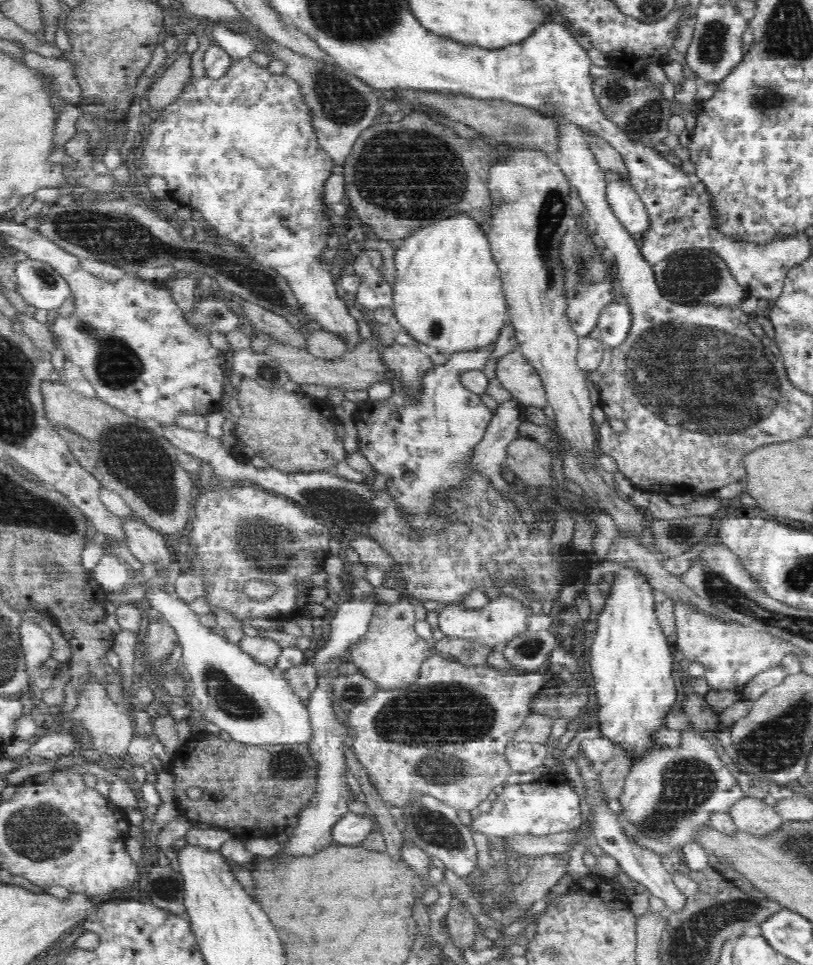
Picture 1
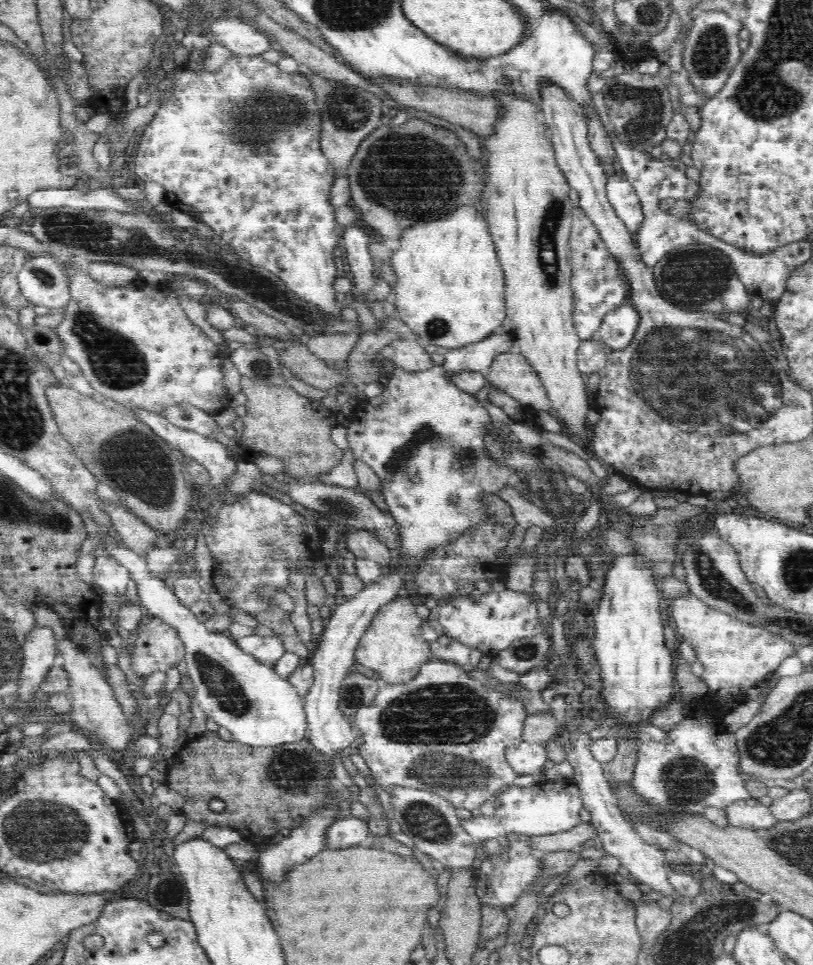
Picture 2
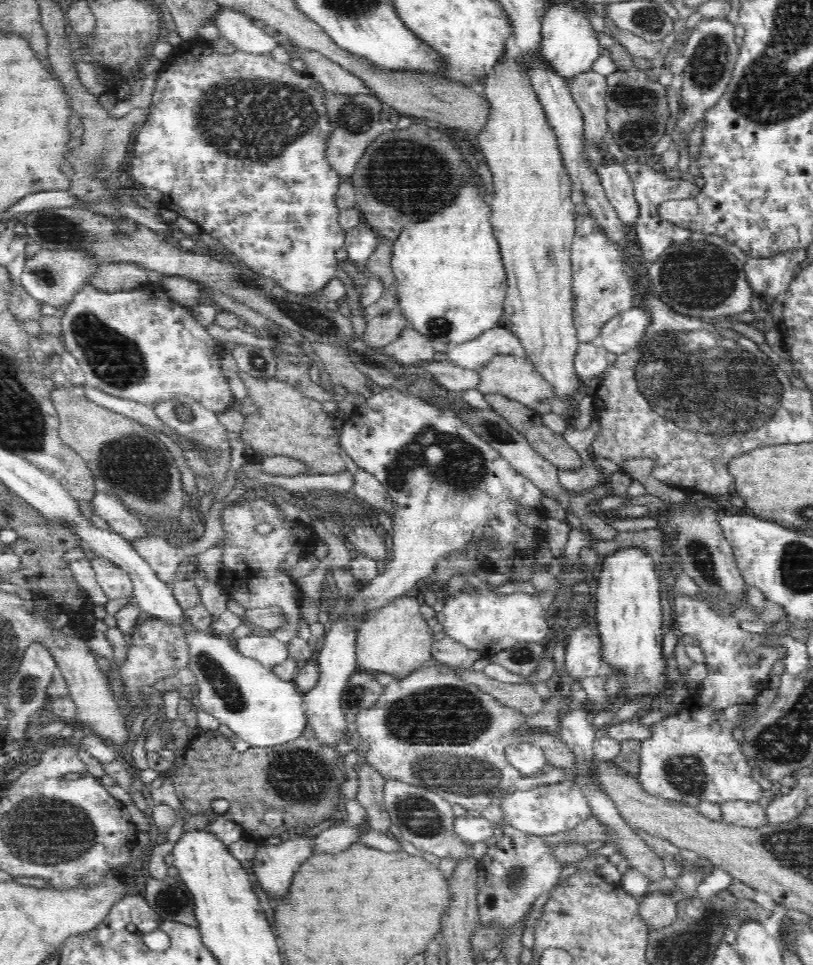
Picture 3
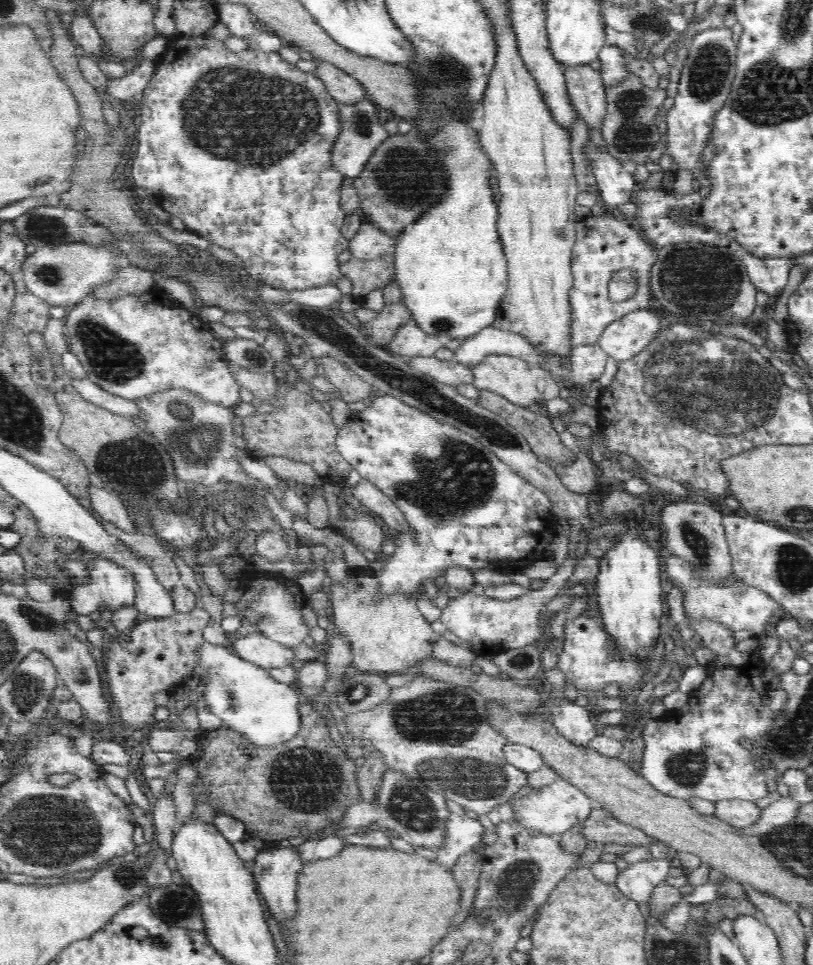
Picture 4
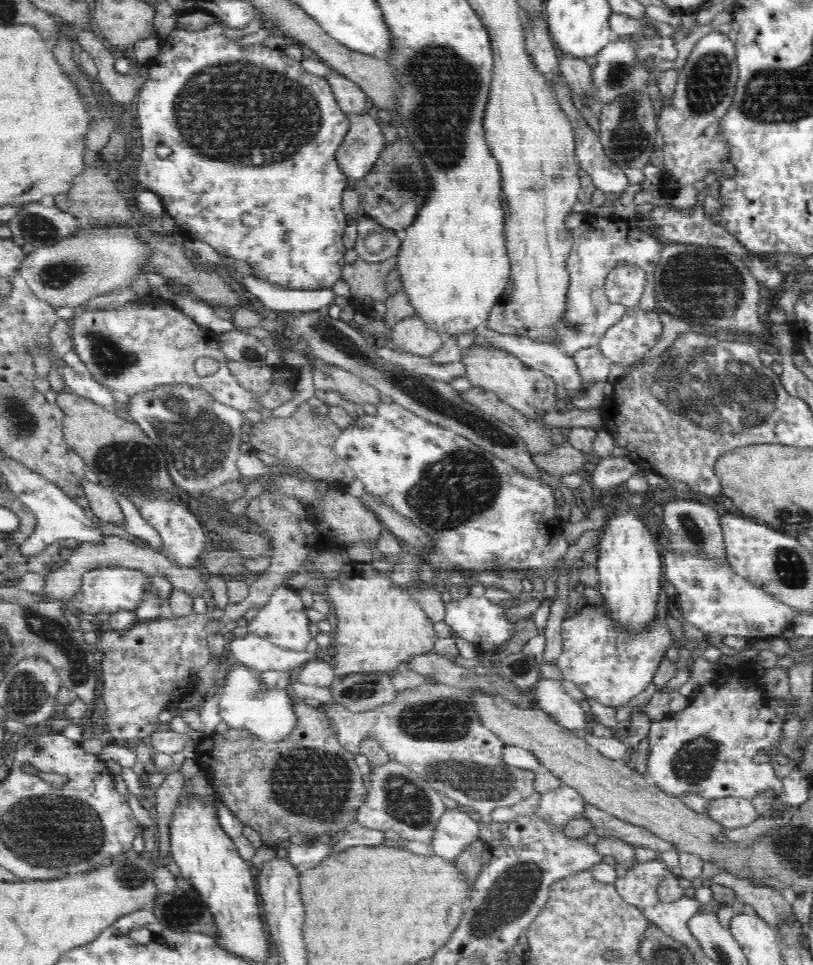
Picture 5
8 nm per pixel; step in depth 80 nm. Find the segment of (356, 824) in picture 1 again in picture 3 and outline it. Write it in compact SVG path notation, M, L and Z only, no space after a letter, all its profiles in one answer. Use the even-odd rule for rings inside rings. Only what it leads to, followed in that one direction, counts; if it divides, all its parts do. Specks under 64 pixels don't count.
M342 824L324 830L319 836L314 838L316 840L314 855L338 854L338 852L343 852L352 844L360 843L360 838L364 836L360 827L360 825L354 827Z

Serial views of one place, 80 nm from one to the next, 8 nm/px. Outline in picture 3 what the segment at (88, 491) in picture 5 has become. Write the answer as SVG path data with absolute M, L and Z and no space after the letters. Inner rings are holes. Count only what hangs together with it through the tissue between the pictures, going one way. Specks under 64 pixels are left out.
M96 490L91 502L93 514L104 518L110 530L128 539L130 544L135 538L146 537L150 534L147 523L130 510L115 493L109 495Z

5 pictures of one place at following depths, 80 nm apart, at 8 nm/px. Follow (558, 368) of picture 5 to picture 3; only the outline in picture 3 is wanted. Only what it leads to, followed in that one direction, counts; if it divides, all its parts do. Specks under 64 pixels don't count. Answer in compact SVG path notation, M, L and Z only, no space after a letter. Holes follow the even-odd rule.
M501 325L486 330L479 338L460 345L452 345L447 351L448 361L455 366L480 372L493 356L511 354L526 359L521 341Z

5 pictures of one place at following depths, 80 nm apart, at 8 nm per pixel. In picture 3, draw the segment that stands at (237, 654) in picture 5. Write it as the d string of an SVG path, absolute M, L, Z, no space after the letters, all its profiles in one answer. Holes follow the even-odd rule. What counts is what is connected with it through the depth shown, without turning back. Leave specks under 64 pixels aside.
M252 632L251 635L234 641L240 654L246 658L254 658L268 668L278 666L289 657L287 645L270 634L259 636Z

